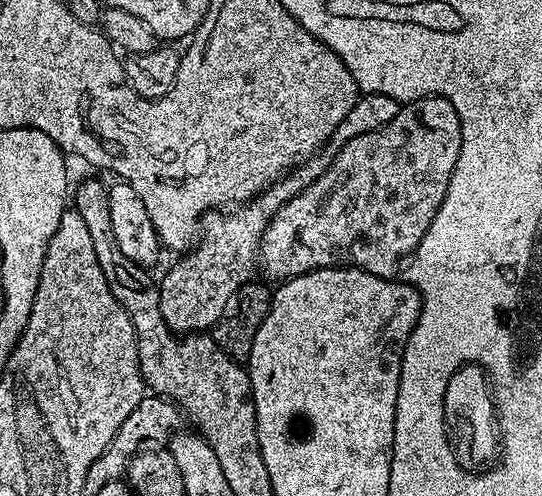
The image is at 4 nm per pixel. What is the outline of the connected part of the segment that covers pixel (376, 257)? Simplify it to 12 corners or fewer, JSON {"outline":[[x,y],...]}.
{"outline":[[424,94],[281,205],[262,278],[392,278],[429,229],[461,121]]}

